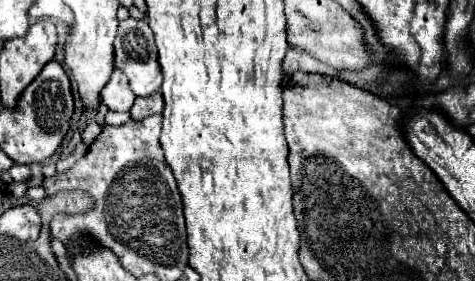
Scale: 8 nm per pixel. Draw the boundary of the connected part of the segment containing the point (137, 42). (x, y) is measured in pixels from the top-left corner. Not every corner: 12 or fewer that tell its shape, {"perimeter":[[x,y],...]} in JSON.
{"perimeter":[[146,20],[120,22],[114,66],[136,96],[160,90],[154,36]]}

